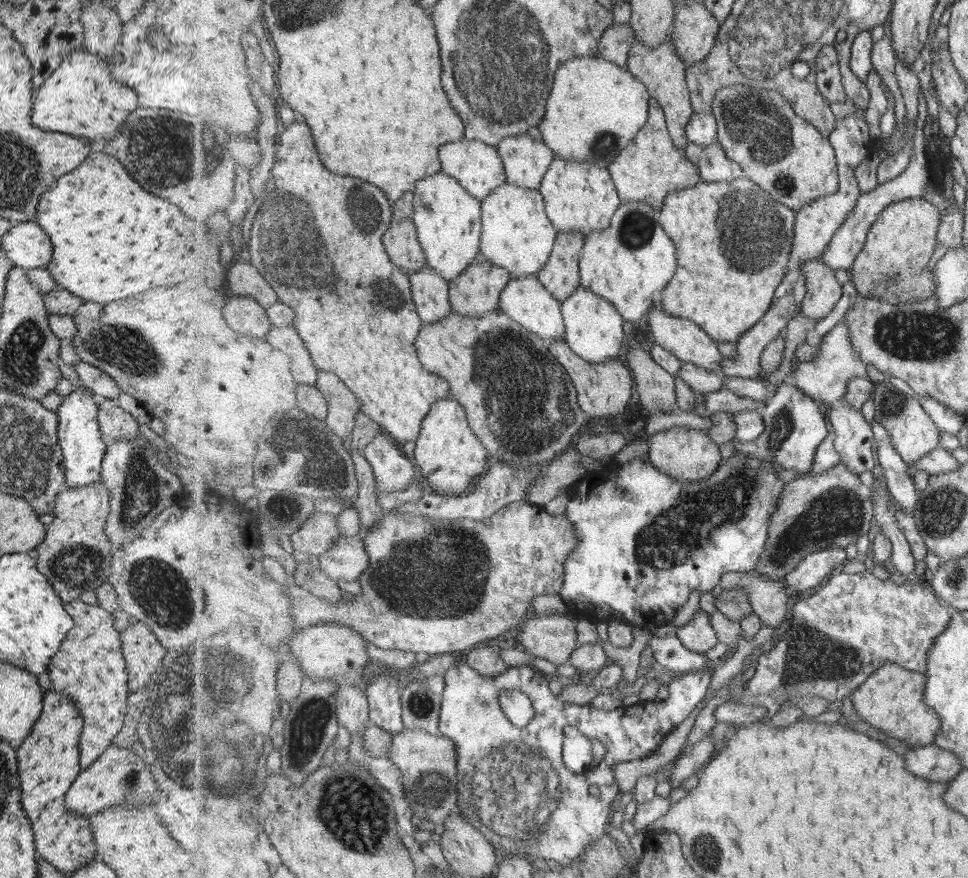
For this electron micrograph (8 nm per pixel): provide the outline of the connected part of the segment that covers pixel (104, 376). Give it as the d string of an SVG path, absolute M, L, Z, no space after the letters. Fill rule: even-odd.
M78 361L73 367L80 384L87 387L98 399L113 400L118 396L118 384L105 371L83 361Z

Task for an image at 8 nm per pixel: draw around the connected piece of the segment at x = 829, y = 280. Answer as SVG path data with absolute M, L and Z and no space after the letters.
M821 257L806 260L799 267L807 278L807 296L801 309L809 318L821 320L827 314L831 314L835 304L841 300L843 288L835 278L835 271Z

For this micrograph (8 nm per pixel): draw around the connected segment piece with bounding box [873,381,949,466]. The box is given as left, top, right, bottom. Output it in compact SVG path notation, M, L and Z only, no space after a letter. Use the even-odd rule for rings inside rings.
M883 381L875 384L873 400L875 402L875 418L889 430L895 448L909 466L914 466L920 458L932 450L935 452L949 451L943 442L942 431L935 425L933 418L923 410L918 397L903 395L895 386Z

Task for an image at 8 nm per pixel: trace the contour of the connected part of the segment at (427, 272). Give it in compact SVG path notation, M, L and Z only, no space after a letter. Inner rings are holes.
M427 264L410 275L412 296L424 324L433 324L452 311L450 284Z

